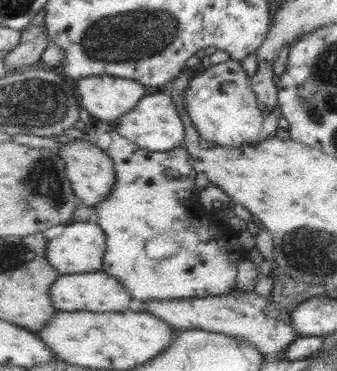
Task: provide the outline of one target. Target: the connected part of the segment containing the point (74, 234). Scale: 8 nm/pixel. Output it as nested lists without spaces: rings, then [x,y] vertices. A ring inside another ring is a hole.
[[[71,222],[60,235],[50,239],[46,254],[61,274],[98,272],[105,266],[106,240],[108,235],[100,223]]]

